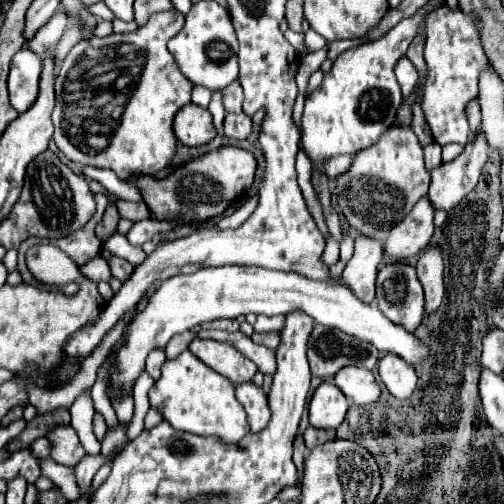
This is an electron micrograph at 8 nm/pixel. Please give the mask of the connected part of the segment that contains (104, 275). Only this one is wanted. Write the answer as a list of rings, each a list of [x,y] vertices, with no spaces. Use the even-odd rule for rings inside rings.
[[[97,255],[95,259],[91,259],[89,263],[86,263],[82,267],[79,267],[80,273],[83,276],[86,275],[88,277],[88,272],[90,272],[89,276],[91,278],[91,272],[92,272],[94,280],[96,281],[103,280],[108,282],[112,274],[111,274],[109,265],[106,262],[107,261],[102,256]],[[85,271],[86,271],[86,274],[85,274]]]

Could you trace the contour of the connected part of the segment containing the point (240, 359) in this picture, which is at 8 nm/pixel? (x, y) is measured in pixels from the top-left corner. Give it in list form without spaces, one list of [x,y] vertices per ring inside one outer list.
[[[195,337],[189,343],[189,351],[199,357],[207,367],[227,377],[233,385],[251,381],[257,373],[257,365],[251,359],[243,357],[237,349],[213,339]]]

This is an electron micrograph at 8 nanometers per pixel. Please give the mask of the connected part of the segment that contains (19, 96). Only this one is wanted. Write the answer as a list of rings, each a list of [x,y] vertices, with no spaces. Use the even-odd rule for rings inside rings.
[[[21,49],[9,71],[9,101],[17,113],[25,113],[37,101],[43,63],[29,49]]]

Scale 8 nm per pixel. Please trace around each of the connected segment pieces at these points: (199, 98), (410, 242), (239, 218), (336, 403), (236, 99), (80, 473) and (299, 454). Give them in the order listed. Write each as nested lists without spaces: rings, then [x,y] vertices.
[[[193,87],[191,101],[193,101],[193,103],[197,103],[197,105],[207,107],[207,105],[209,105],[209,101],[211,101],[211,91],[205,91],[205,87]]]
[[[421,199],[417,207],[393,231],[389,231],[389,237],[385,241],[385,253],[391,255],[397,261],[405,261],[413,255],[419,255],[433,235],[433,213],[429,199]]]
[[[256,194],[248,198],[248,202],[243,202],[233,214],[227,217],[222,217],[218,222],[221,230],[237,229],[240,227],[247,218],[253,213],[258,204],[259,195]]]
[[[325,381],[313,393],[309,403],[309,423],[317,429],[337,429],[349,409],[347,397],[333,381]]]
[[[231,83],[223,91],[223,107],[231,113],[239,113],[243,109],[243,87],[239,83]]]
[[[101,454],[96,456],[85,455],[75,466],[75,477],[82,496],[90,488],[93,476],[96,474],[98,469],[104,464],[110,463],[113,458],[114,456],[103,457]]]
[[[297,433],[295,437],[295,443],[293,443],[293,463],[297,465],[297,469],[303,469],[303,461],[305,461],[305,443],[303,443],[303,435]]]

